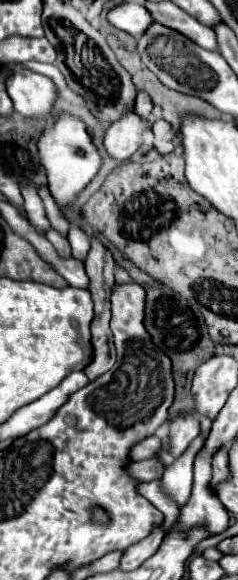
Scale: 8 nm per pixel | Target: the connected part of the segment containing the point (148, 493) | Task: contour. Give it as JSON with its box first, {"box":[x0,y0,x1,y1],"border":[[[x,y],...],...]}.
{"box":[139,481,181,533],"border":[[[149,481],[149,483],[141,483],[139,485],[139,493],[143,497],[147,497],[163,515],[165,519],[163,522],[163,531],[167,533],[169,529],[173,526],[173,521],[175,517],[179,515],[181,507],[175,505],[175,501],[171,501],[171,497],[161,489],[161,483],[159,481]]]}

